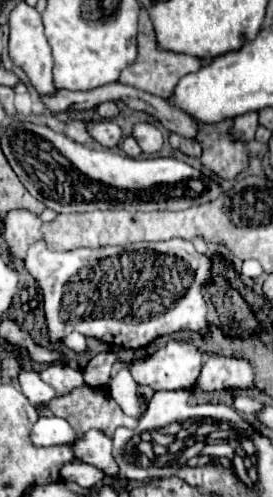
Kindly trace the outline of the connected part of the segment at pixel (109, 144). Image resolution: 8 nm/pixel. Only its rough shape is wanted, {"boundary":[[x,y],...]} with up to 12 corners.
{"boundary":[[87,120],[87,132],[103,148],[115,148],[123,136],[111,120]]}

